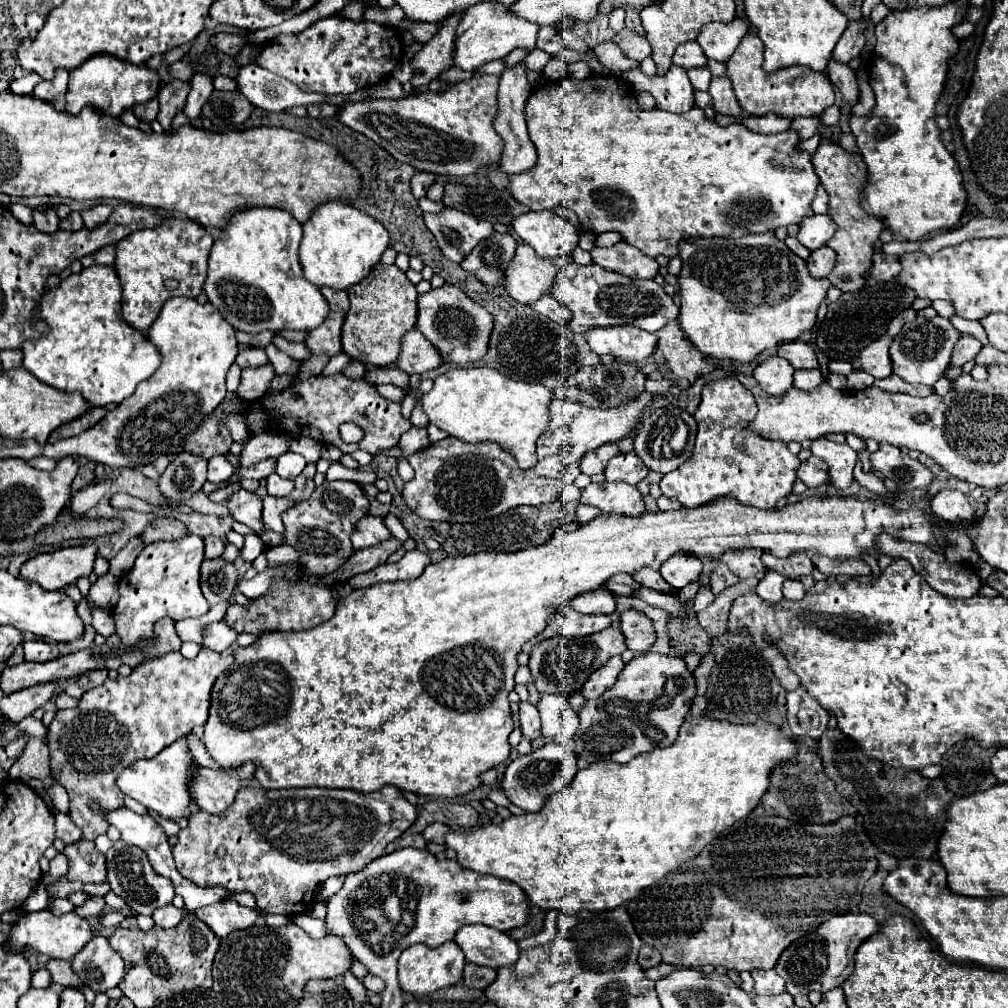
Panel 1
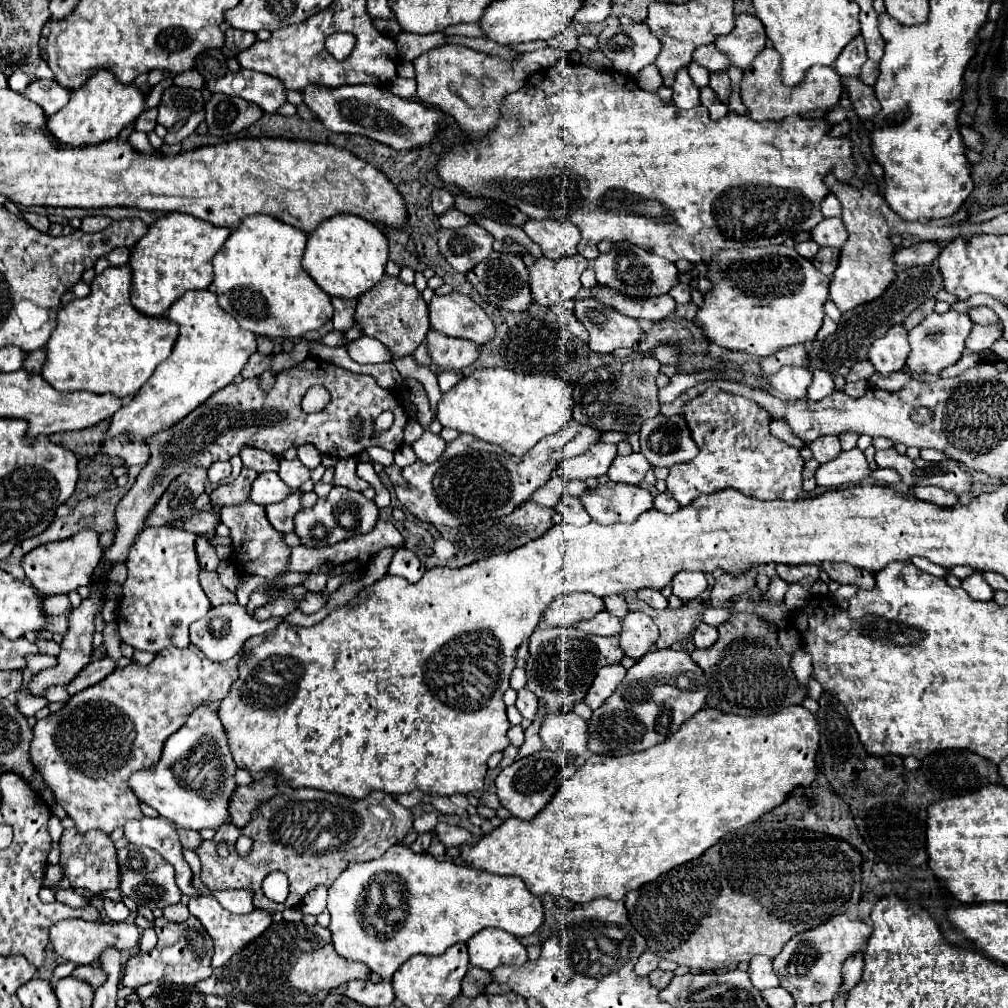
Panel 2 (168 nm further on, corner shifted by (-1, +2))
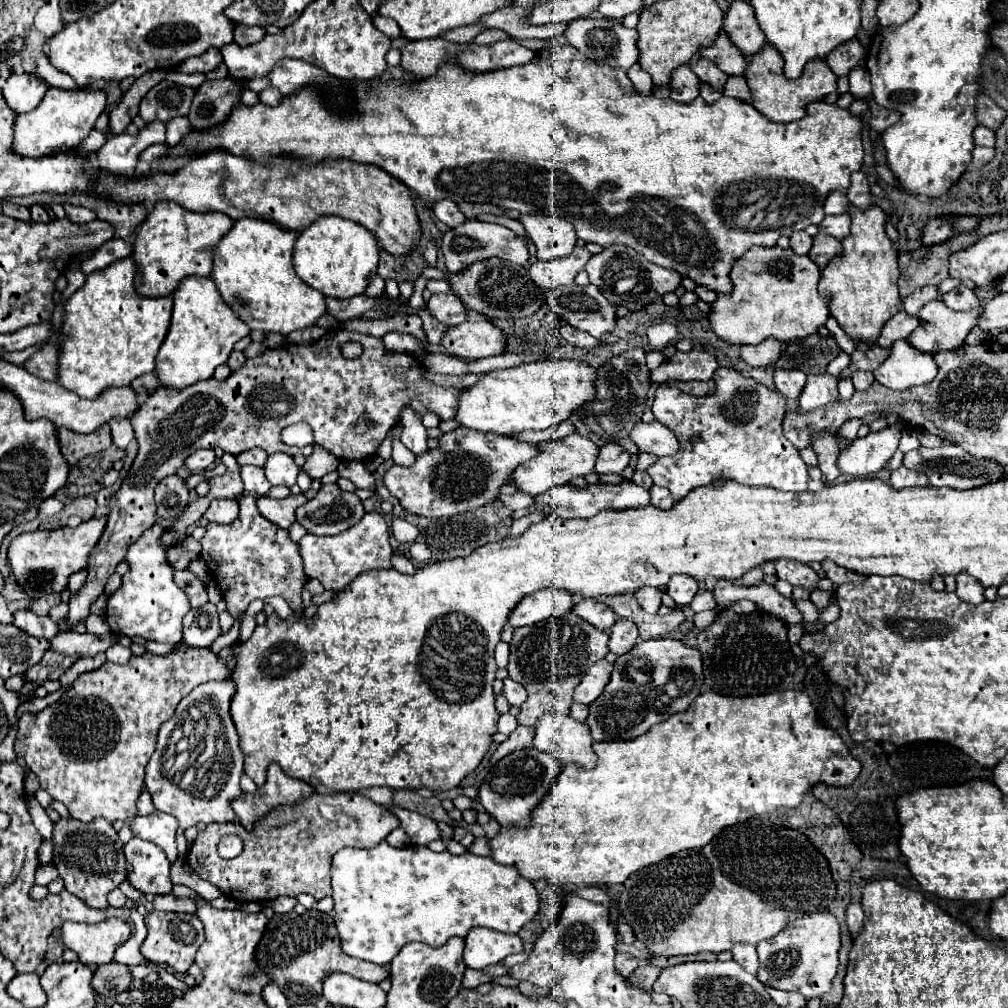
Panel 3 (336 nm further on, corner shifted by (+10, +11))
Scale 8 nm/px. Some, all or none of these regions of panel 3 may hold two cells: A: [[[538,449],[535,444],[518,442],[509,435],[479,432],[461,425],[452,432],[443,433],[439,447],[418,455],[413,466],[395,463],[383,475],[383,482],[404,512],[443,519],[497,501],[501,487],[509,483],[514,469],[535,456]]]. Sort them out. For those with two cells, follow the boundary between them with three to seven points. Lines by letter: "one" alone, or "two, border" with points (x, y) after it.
A: one

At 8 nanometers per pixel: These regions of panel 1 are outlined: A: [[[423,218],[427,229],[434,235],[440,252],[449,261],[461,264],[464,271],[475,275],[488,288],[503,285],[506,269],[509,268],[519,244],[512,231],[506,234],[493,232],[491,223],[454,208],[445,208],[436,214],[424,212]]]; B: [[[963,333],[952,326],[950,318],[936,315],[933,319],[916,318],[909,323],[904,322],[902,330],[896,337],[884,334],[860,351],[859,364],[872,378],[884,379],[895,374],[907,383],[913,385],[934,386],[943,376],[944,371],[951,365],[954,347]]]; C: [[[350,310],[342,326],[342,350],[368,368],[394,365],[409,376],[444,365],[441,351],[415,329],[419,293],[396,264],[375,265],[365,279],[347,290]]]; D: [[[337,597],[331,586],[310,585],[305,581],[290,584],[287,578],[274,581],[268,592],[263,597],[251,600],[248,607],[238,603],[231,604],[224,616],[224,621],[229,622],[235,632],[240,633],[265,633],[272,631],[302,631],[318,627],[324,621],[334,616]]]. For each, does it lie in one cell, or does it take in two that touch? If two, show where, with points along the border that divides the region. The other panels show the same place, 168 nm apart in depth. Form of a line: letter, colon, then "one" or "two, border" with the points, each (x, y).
A: two, border (493, 233), (483, 239), (461, 263)
B: two, border (893, 338), (889, 346), (893, 373)
C: two, border (414, 328), (400, 339), (401, 348), (395, 364)
D: one

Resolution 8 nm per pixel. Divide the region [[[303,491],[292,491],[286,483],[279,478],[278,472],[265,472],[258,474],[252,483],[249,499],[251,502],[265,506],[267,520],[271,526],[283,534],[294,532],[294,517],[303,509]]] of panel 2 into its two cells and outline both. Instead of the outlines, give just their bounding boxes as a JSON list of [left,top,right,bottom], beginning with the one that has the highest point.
[[249,472,292,506],[265,491,303,534]]

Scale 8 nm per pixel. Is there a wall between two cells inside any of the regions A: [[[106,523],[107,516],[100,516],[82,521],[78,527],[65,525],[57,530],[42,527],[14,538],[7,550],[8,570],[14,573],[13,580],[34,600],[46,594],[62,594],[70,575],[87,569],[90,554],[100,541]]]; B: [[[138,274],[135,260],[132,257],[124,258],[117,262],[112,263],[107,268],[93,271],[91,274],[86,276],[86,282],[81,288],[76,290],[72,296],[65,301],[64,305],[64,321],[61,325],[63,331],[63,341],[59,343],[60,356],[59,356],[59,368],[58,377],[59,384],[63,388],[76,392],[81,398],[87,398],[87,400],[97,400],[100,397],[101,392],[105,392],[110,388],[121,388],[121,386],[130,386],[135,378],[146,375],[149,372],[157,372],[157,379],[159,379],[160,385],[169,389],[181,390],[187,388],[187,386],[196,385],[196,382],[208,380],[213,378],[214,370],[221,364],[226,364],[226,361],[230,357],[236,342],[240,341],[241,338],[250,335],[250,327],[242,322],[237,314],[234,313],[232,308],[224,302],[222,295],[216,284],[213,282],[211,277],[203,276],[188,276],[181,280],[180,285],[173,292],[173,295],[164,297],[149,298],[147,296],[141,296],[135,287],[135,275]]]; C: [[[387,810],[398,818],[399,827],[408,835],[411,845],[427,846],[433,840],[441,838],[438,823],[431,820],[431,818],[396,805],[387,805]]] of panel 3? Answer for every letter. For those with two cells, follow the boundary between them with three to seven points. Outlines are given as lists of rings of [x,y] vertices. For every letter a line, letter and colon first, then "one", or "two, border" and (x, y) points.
A: one
B: two, border (173, 295), (170, 322), (155, 357), (155, 370)
C: one

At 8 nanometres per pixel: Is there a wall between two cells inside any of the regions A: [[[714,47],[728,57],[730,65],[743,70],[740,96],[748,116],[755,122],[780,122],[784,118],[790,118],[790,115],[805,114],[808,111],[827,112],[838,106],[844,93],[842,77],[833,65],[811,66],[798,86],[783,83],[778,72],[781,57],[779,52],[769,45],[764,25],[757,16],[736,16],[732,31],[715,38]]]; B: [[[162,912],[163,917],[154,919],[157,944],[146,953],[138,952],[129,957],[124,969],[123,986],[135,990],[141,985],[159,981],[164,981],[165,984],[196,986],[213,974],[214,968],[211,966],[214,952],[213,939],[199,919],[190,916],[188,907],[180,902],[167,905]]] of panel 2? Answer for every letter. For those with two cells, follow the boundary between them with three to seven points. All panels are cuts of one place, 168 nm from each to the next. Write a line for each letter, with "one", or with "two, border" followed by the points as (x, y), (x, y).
A: two, border (768, 45), (754, 57), (743, 70)
B: two, border (189, 915), (180, 922), (172, 922), (163, 917)

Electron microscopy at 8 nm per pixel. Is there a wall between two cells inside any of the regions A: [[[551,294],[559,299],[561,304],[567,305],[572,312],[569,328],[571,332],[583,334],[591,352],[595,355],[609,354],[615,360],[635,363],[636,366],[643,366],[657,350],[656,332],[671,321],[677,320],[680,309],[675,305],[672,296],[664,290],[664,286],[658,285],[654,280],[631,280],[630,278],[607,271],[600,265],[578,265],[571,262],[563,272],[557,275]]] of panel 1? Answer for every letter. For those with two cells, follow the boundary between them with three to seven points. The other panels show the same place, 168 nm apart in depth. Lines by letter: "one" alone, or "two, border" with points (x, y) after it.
A: two, border (654, 333), (638, 326), (626, 324), (592, 327), (583, 334)

